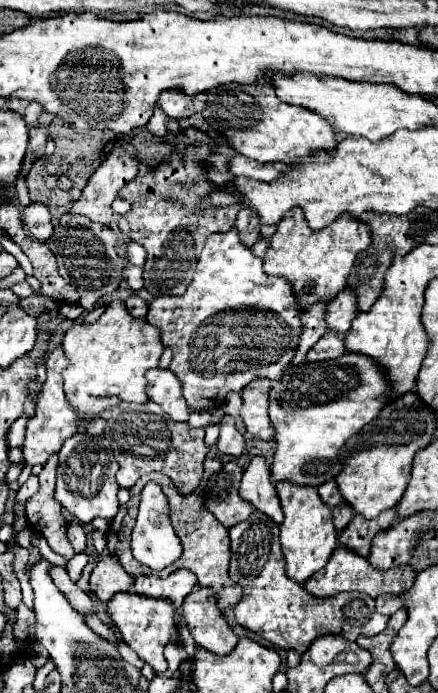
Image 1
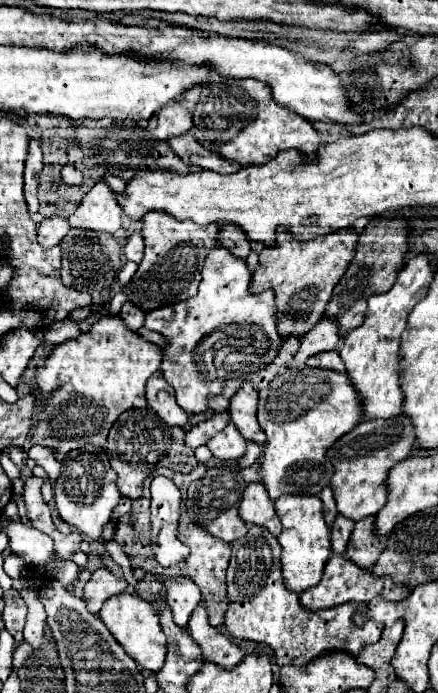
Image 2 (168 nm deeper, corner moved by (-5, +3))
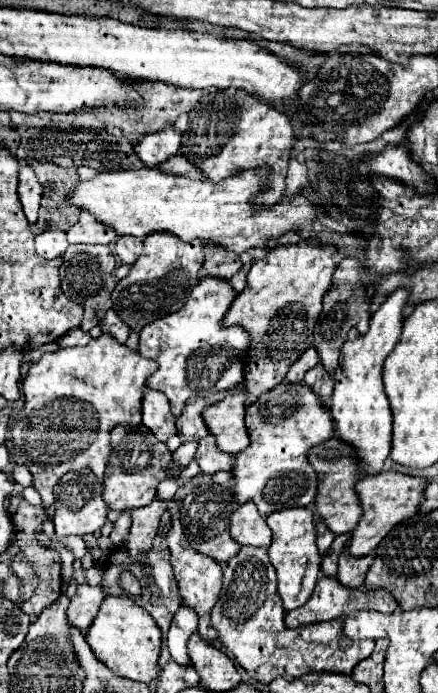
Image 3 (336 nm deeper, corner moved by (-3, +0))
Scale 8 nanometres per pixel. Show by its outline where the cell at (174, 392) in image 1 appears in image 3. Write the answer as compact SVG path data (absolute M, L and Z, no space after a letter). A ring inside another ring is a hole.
M154 389L144 391L144 403L142 403L142 423L158 437L158 441L168 441L170 435L176 433L176 417L170 411L170 403L166 395Z

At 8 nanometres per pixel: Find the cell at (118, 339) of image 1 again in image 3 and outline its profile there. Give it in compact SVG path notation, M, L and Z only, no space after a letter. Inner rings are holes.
M102 333L98 339L92 339L84 347L64 347L54 353L42 355L38 363L34 363L28 375L22 381L22 393L26 397L20 419L14 423L10 439L12 439L12 455L16 463L24 465L40 465L48 471L32 471L32 487L40 493L44 507L54 503L52 489L60 481L60 477L68 471L82 471L90 467L94 475L102 481L104 467L108 463L112 445L110 431L116 425L138 425L142 413L142 393L146 379L156 371L156 363L132 351L126 345L120 345L112 335Z

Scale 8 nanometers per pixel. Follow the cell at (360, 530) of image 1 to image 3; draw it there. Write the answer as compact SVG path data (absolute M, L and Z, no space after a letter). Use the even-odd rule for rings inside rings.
M344 545L344 551L338 563L338 575L336 575L338 581L346 587L362 587L364 575L370 569L372 561L374 561L374 553L364 555L364 557L352 557L348 551L348 545Z

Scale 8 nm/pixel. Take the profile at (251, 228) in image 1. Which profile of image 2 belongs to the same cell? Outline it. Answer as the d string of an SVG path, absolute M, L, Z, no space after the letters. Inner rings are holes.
M224 224L216 236L218 244L228 248L236 258L246 260L250 254L250 242L244 236L244 232L240 232L238 228L232 228L232 224Z

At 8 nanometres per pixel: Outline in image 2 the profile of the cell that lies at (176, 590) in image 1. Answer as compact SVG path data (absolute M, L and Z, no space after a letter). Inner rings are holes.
M158 576L166 590L168 590L168 604L172 608L174 614L174 622L186 630L188 620L192 610L202 602L200 596L200 588L196 588L196 584L192 584L192 580L168 580L164 576Z

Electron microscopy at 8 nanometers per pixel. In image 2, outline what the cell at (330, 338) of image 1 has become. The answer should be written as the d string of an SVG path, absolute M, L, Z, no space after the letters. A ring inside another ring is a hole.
M322 352L320 356L310 356L310 358L306 360L306 364L312 366L312 368L344 372L344 362L340 360L340 354L338 354L338 352Z

